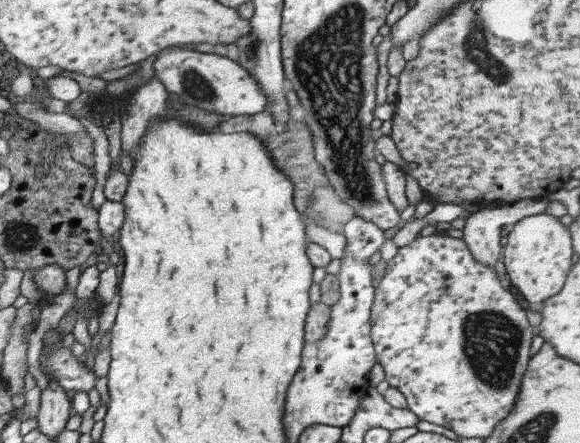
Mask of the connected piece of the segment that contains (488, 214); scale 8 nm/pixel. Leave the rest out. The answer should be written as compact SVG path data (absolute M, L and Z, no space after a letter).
M546 195L539 199L525 199L504 203L499 207L483 207L483 209L470 213L470 215L465 218L464 227L461 229L463 234L462 241L467 245L474 260L485 266L493 267L496 260L499 260L499 257L502 256L501 248L499 247L499 232L501 232L501 228L513 226L526 216L543 213L548 202L549 198Z

